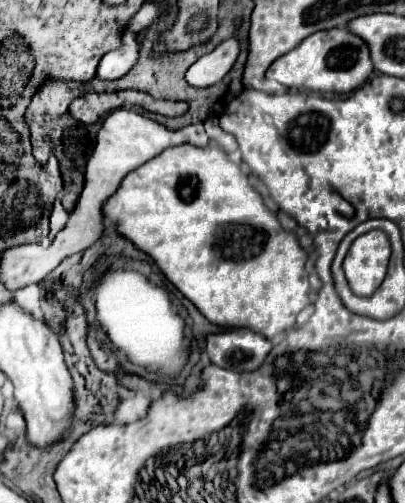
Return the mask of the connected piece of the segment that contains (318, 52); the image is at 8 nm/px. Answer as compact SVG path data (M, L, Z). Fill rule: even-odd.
M333 28L329 32L315 32L307 36L297 48L289 50L265 72L269 80L277 80L287 88L307 88L311 92L335 92L347 94L361 86L373 70L367 44L345 28Z

